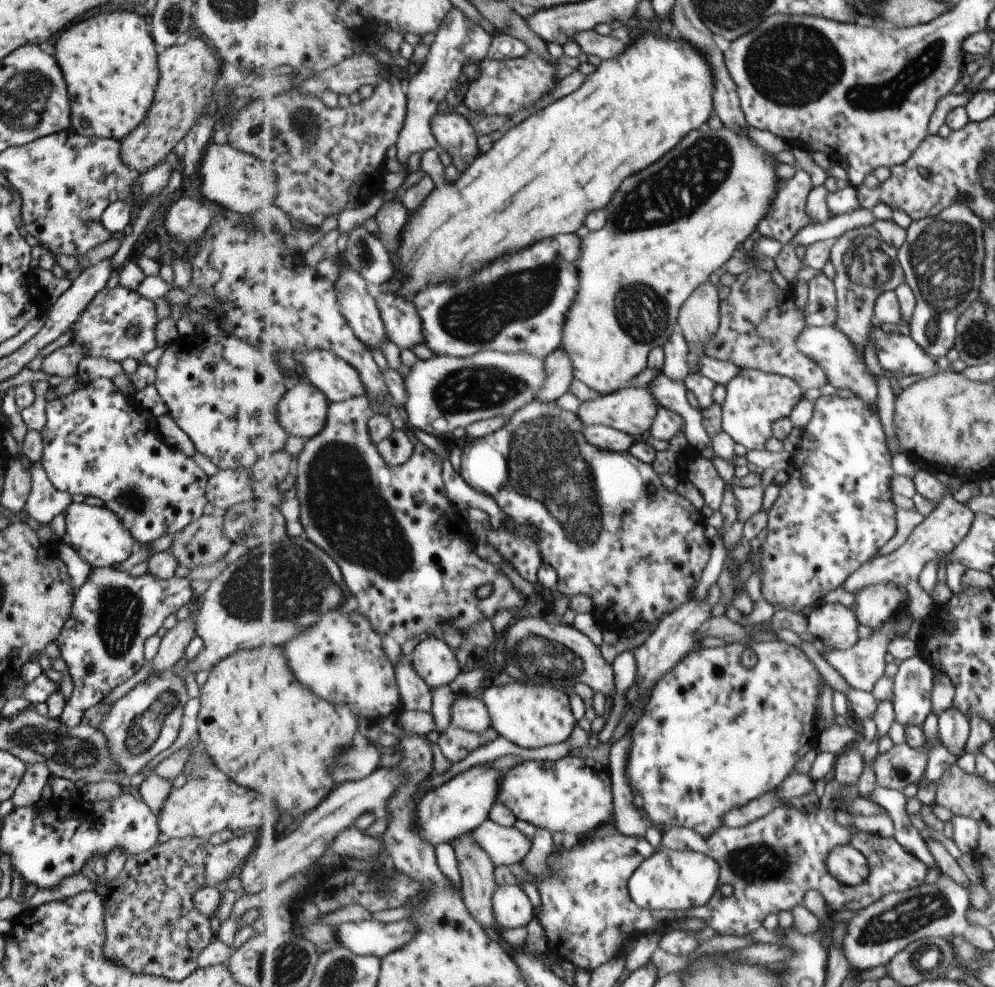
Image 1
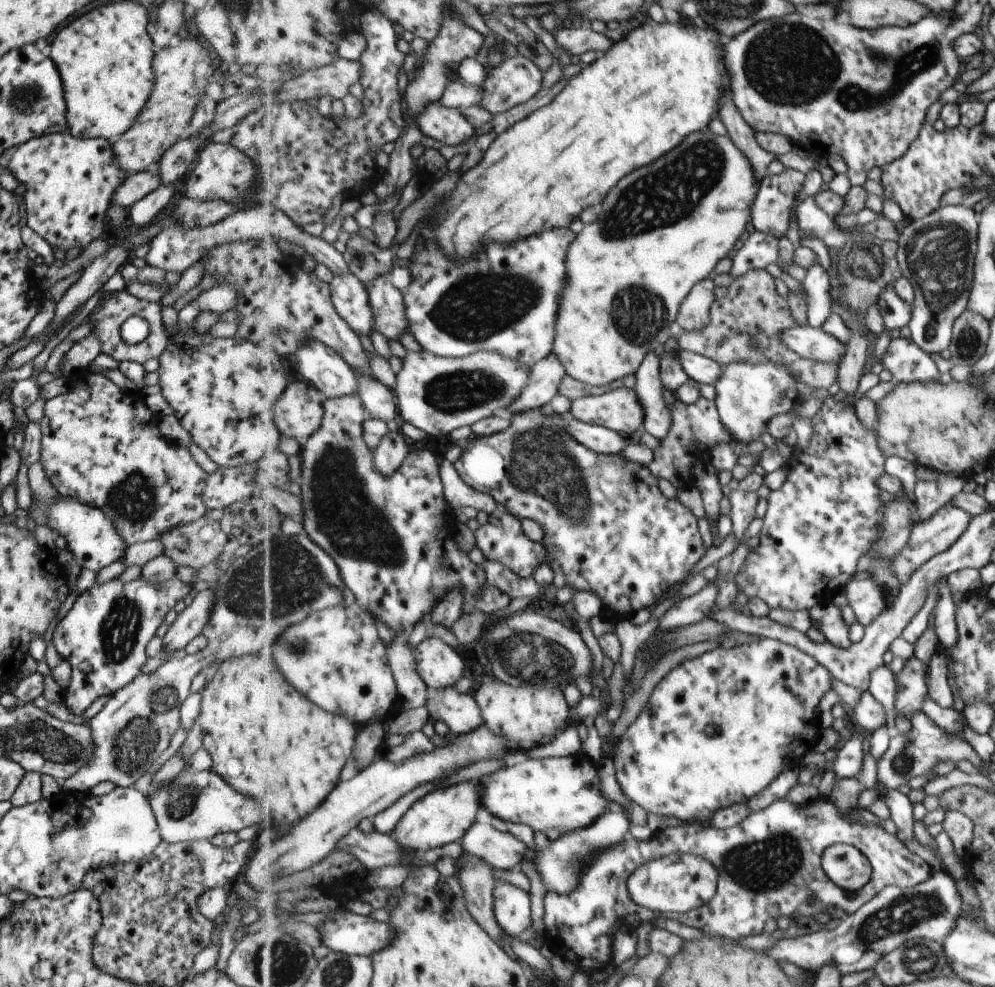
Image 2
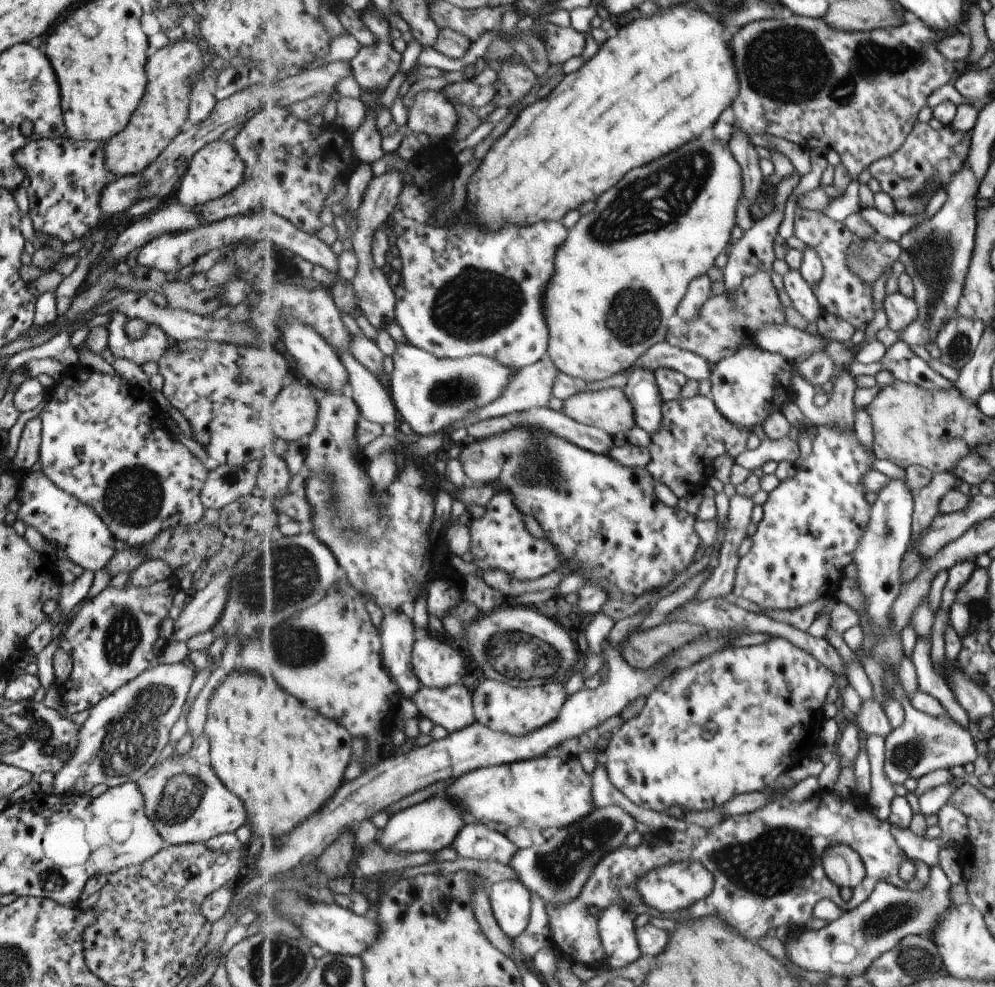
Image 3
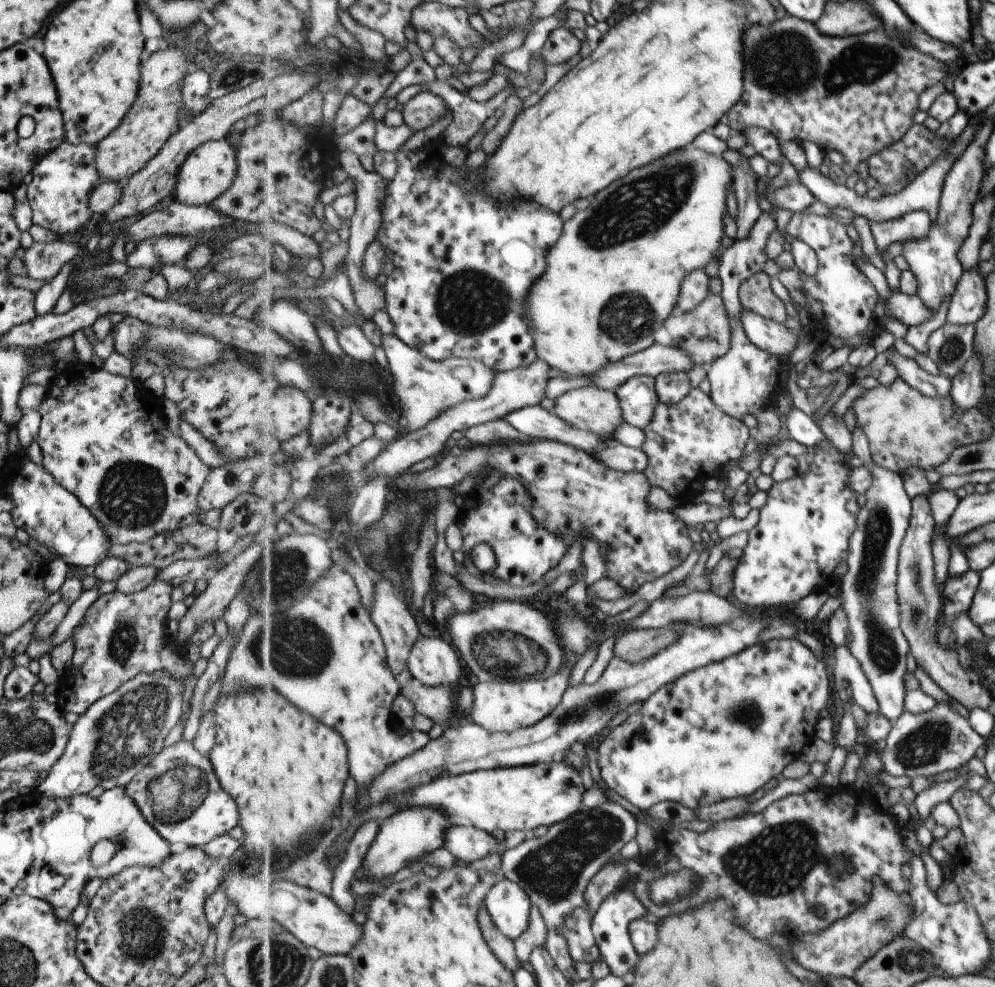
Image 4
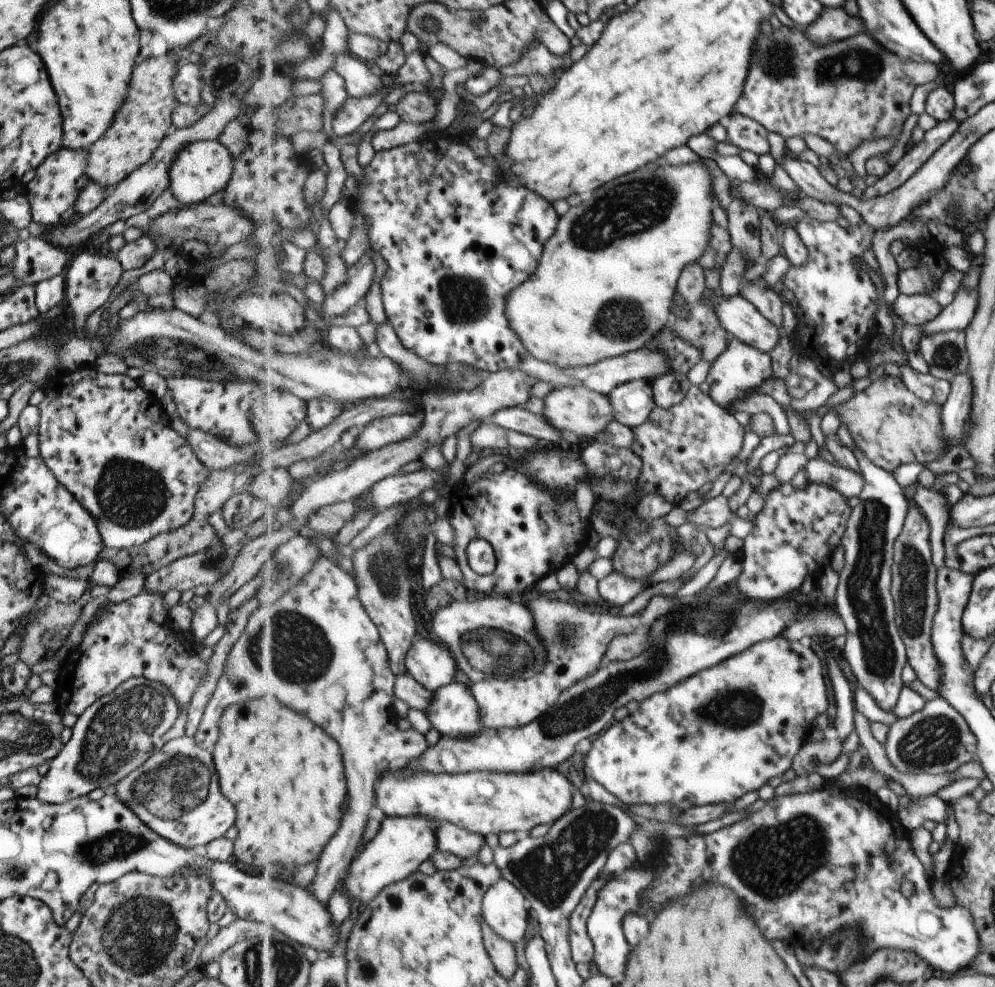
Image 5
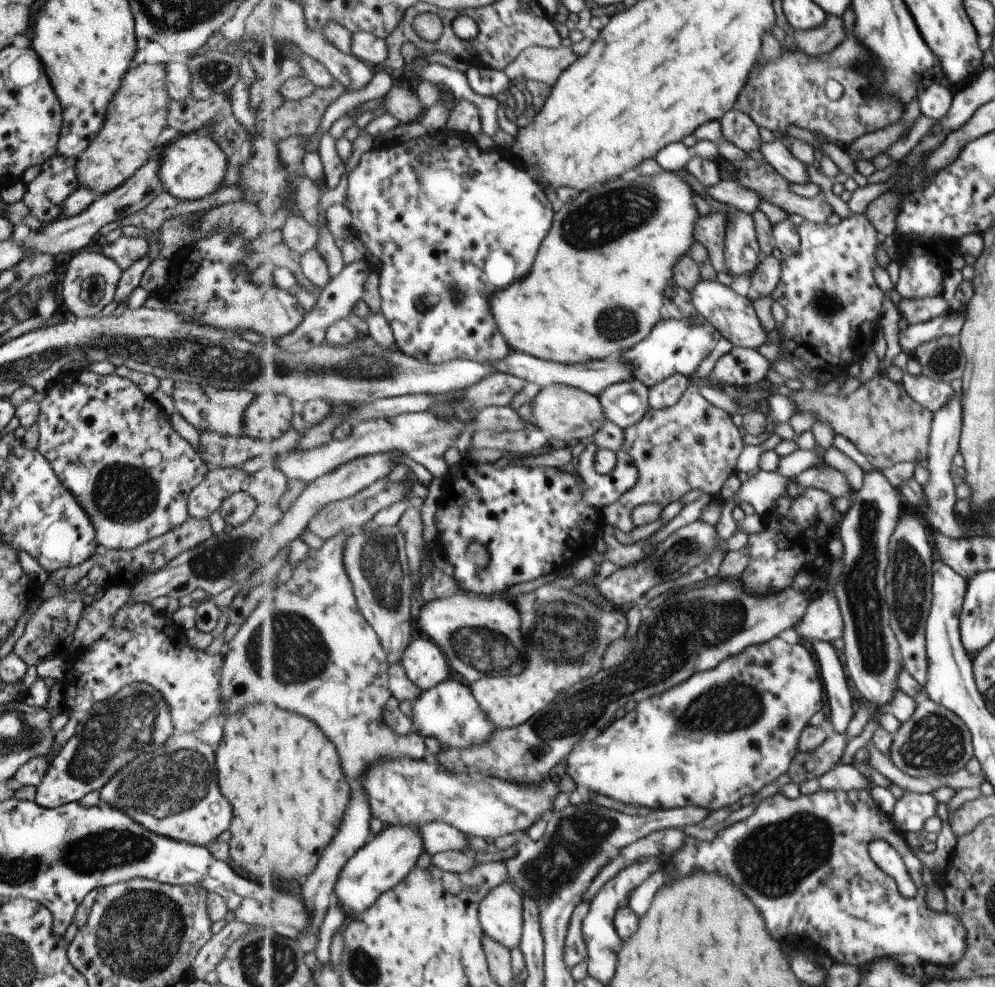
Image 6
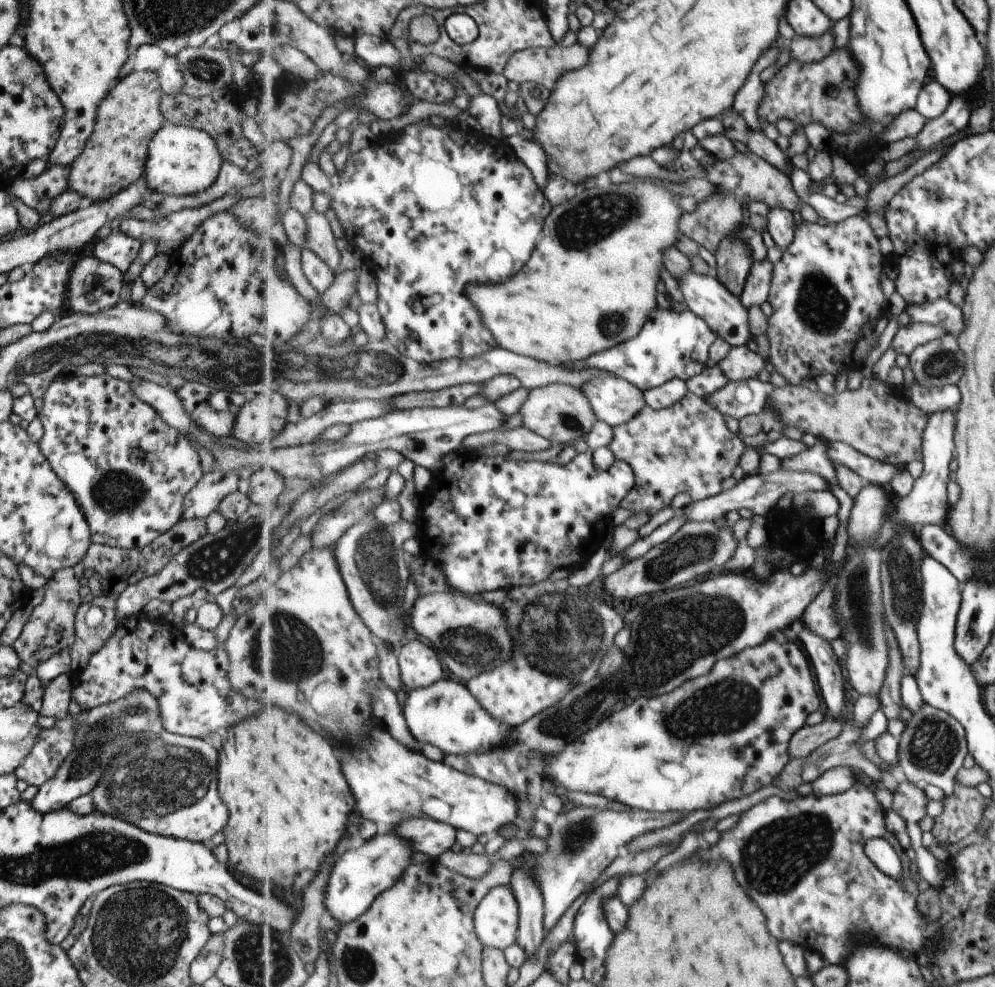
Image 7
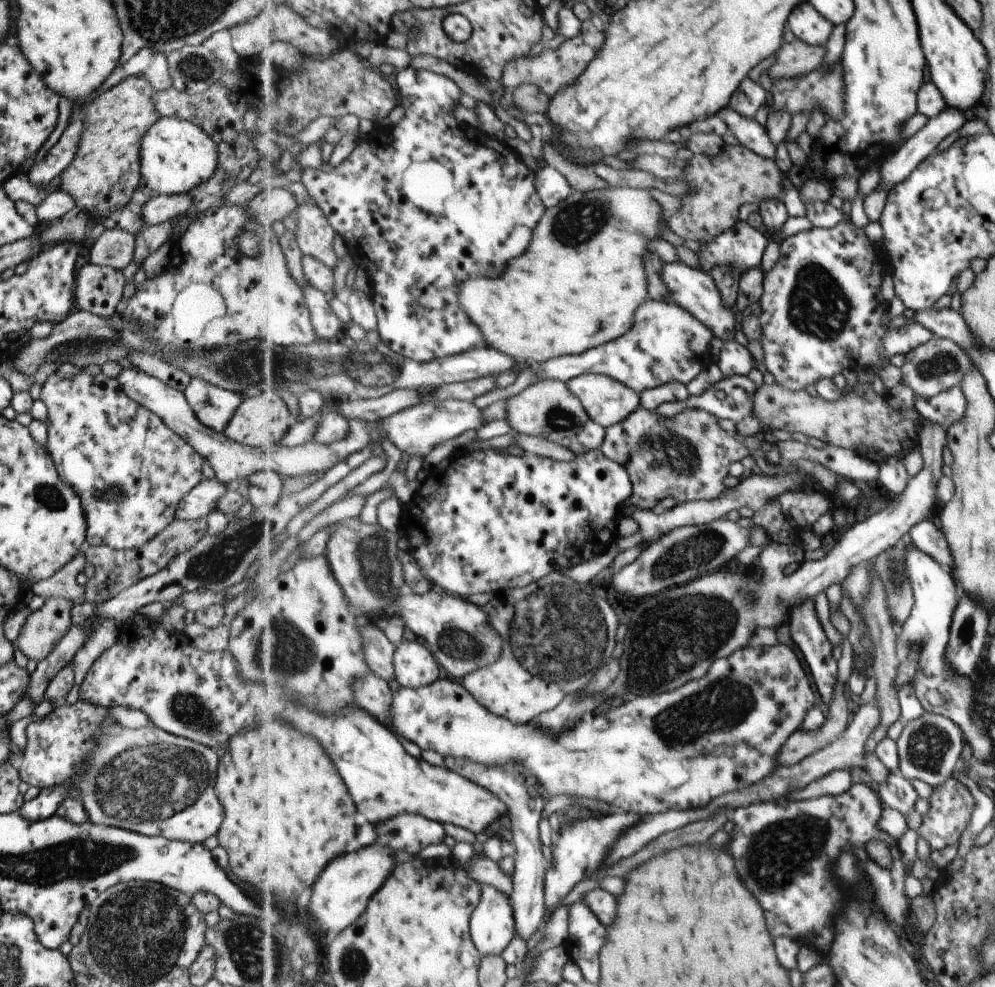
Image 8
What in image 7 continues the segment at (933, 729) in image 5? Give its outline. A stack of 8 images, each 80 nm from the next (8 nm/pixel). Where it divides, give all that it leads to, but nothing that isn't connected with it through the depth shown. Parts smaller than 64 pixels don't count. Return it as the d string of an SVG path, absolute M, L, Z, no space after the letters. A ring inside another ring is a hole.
M924 703L922 707L905 723L900 739L898 766L902 768L907 780L914 785L932 784L950 795L954 787L956 772L961 768L963 758L967 756L964 728L946 712Z

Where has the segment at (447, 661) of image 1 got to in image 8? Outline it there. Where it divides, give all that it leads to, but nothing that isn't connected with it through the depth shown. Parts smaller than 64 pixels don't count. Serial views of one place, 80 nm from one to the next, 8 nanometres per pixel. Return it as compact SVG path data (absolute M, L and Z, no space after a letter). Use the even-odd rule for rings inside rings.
M419 640L403 641L394 654L396 680L403 687L429 686L441 678L441 670L430 647Z

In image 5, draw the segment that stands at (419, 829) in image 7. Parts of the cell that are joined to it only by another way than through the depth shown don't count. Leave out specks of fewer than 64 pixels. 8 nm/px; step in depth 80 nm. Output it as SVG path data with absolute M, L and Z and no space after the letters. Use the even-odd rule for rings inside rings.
M437 822L437 838L441 852L449 852L461 858L477 857L481 848L487 845L485 836L475 834L451 822Z

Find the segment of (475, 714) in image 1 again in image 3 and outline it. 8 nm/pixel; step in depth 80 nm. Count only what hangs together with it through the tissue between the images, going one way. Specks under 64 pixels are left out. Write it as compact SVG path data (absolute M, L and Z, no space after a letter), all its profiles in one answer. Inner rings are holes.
M462 683L438 689L422 686L413 701L423 717L443 726L448 732L463 730L476 722L472 694Z

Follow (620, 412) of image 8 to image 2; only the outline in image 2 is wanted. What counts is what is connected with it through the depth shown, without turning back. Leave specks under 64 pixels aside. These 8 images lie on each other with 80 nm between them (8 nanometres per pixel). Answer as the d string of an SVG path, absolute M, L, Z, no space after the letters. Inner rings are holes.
M660 351L650 352L635 374L635 390L646 410L645 430L660 441L674 426L674 414L663 396L661 364Z

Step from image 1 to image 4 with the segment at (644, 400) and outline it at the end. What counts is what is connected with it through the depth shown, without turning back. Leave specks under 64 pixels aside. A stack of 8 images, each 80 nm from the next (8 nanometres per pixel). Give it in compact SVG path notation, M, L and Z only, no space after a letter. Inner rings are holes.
M591 386L569 390L567 394L555 398L550 411L563 422L569 422L569 426L589 430L597 436L612 436L625 423L615 390Z

